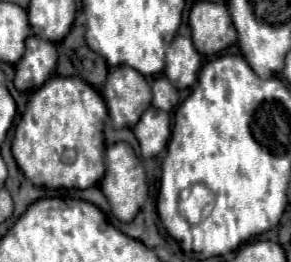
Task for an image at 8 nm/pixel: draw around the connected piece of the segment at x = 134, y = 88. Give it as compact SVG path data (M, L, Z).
M127 65L112 67L105 83L103 99L115 129L135 127L139 115L151 105L151 87L139 71Z

